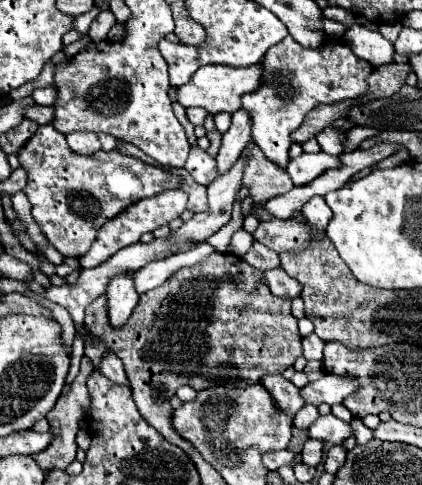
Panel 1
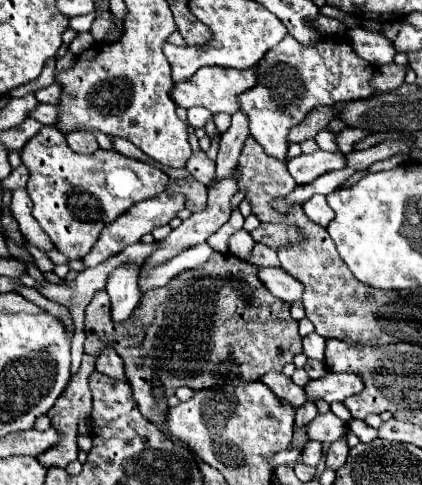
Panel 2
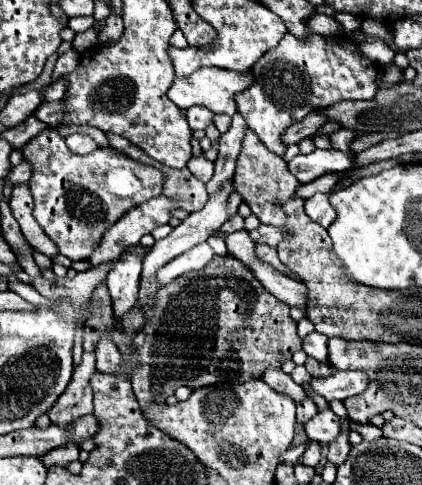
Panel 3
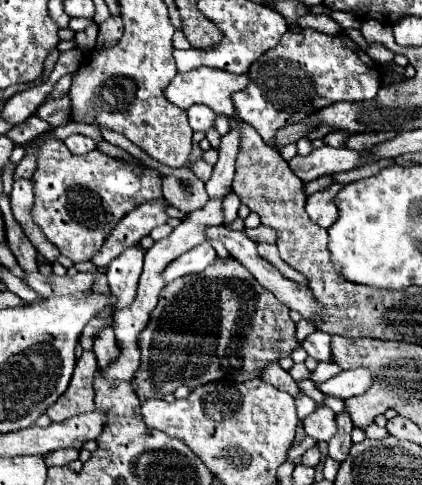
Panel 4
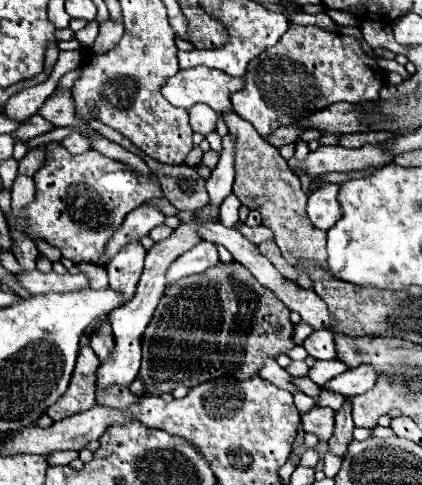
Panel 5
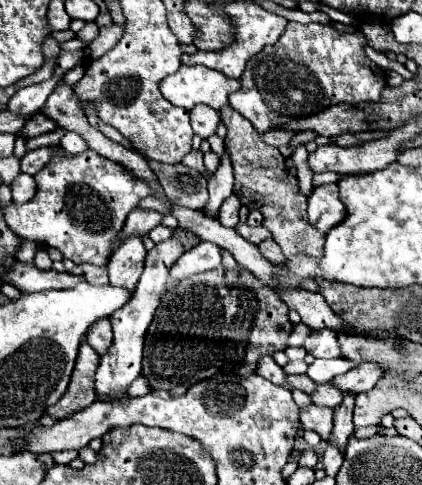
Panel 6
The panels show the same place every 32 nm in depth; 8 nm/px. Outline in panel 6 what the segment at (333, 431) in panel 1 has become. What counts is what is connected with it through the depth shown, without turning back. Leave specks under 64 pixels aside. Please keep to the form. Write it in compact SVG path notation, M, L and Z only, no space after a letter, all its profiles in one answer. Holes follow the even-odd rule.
M308 406L304 410L300 410L300 422L304 426L304 430L314 430L318 432L318 436L322 440L328 440L330 432L332 432L332 408L324 408L324 406Z

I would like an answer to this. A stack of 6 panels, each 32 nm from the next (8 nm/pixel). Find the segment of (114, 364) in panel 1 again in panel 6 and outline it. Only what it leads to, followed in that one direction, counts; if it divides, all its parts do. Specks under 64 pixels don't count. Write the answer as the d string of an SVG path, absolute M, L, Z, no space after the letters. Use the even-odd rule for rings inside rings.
M102 318L96 324L92 324L92 328L86 334L86 340L102 356L104 350L108 350L108 344L112 344L112 326L110 326L110 320Z

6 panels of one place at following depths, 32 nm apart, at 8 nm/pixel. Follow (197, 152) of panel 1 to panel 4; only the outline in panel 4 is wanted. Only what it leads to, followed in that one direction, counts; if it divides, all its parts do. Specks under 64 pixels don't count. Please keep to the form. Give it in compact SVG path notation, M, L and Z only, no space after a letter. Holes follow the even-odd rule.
M194 160L194 162L188 164L188 168L192 168L192 172L194 172L200 180L204 180L204 182L208 182L210 176L212 176L212 166L210 166L208 162L204 162L204 160Z

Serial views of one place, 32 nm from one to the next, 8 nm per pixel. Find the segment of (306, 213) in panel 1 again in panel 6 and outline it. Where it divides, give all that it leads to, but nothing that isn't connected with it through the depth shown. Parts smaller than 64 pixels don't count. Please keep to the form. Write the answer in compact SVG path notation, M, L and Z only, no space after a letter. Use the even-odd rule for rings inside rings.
M322 184L308 196L308 220L320 232L328 232L346 216L336 184Z

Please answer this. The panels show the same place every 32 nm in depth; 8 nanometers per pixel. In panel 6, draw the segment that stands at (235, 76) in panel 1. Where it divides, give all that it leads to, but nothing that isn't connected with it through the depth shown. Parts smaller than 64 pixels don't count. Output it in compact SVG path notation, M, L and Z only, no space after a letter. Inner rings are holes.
M180 66L180 70L162 80L162 96L174 104L190 110L196 104L208 104L218 110L224 108L228 96L240 88L240 80L232 80L222 72L206 66Z

